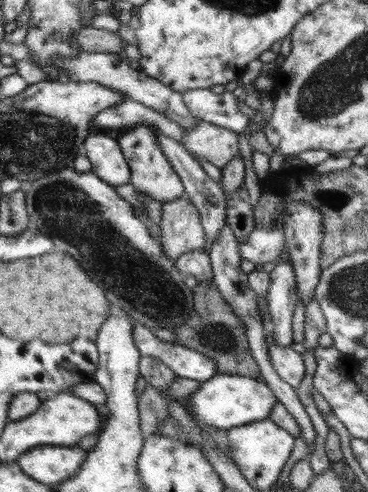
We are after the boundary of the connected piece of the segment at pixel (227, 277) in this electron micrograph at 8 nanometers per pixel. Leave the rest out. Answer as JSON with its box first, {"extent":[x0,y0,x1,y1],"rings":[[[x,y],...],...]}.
{"extent":[206,223,315,445],"rings":[[[227,223],[222,226],[222,230],[216,236],[214,244],[207,247],[206,253],[211,261],[211,269],[213,270],[213,282],[217,286],[222,298],[232,307],[236,317],[245,325],[245,334],[249,343],[249,348],[255,363],[258,365],[260,374],[264,378],[264,383],[273,391],[278,402],[280,402],[287,409],[287,412],[294,417],[300,426],[299,436],[304,439],[307,445],[313,445],[315,440],[315,431],[310,421],[310,416],[306,412],[304,405],[300,402],[296,394],[296,389],[290,384],[284,382],[280,376],[274,371],[274,366],[269,358],[269,346],[266,344],[266,335],[264,334],[263,322],[261,322],[261,315],[258,315],[258,303],[256,303],[255,292],[249,286],[247,281],[247,274],[241,271],[241,258],[238,253],[238,243],[234,232],[230,230]]]}

